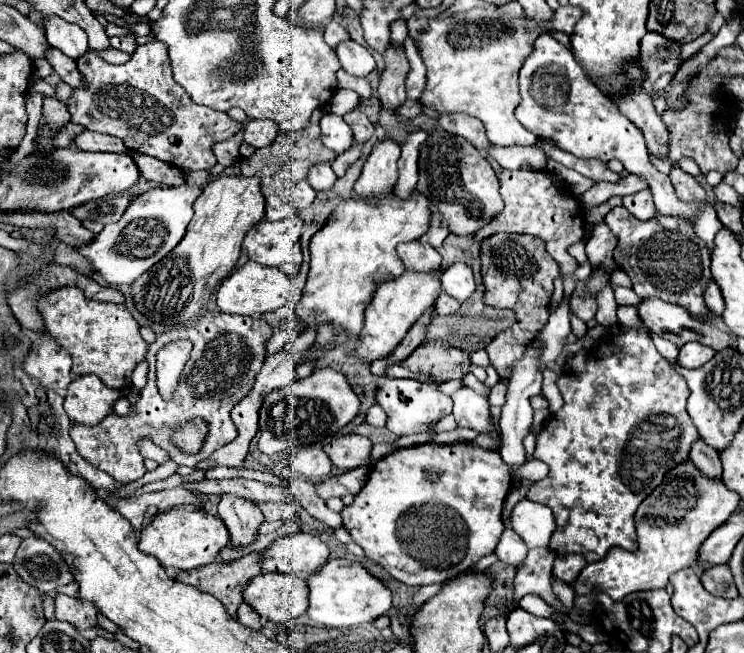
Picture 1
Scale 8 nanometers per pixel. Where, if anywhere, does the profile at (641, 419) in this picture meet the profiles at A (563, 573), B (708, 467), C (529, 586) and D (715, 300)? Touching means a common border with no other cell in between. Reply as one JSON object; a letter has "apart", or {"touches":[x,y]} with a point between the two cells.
{"A":{"touches":[575,553]},"B":{"touches":[691,445]},"C":{"touches":[552,550]},"D":"apart"}

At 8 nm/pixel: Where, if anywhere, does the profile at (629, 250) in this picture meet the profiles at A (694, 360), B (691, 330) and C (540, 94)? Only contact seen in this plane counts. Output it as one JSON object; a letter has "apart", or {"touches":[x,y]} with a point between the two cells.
{"A":"apart","B":{"touches":[678,305]},"C":{"touches":[692,227]}}

